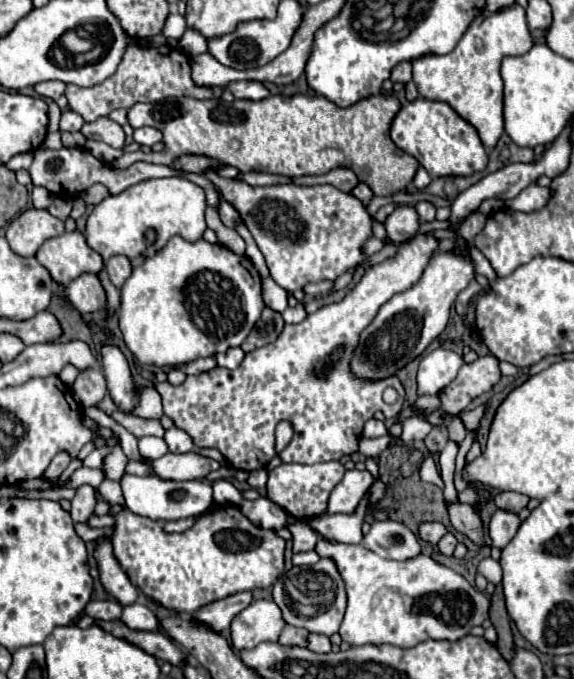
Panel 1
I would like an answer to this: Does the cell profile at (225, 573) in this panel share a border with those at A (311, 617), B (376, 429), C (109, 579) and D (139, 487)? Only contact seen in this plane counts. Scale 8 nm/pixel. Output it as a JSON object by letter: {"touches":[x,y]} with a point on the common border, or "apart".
{"A":{"touches":[275,581]},"B":"apart","C":{"touches":[123,569]},"D":{"touches":[140,515]}}

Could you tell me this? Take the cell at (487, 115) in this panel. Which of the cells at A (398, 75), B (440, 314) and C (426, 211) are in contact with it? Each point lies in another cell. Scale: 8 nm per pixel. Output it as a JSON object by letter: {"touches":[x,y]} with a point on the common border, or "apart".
{"A":{"touches":[412,71]},"B":"apart","C":"apart"}

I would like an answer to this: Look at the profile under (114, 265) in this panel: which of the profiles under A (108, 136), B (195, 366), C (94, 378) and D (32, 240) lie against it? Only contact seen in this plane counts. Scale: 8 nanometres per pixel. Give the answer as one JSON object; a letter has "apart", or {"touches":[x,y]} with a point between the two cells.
{"A":"apart","B":"apart","C":"apart","D":"apart"}

